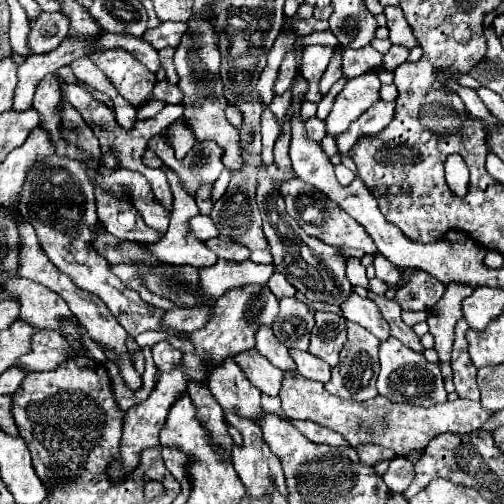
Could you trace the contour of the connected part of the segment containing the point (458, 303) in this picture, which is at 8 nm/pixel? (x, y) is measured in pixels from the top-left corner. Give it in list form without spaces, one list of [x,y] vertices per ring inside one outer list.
[[[447,285],[441,301],[428,312],[426,319],[429,333],[435,337],[435,351],[439,353],[439,365],[443,371],[447,391],[453,391],[453,371],[449,361],[451,361],[455,338],[455,325],[463,318],[463,299],[471,295],[473,291],[474,288],[467,285],[465,285],[465,289],[451,289],[451,285]]]

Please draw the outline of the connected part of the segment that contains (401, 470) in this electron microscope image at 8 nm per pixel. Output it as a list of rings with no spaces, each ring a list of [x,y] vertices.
[[[393,457],[389,461],[389,469],[387,473],[383,475],[383,481],[385,485],[393,491],[393,493],[399,493],[403,495],[407,491],[407,487],[411,485],[415,477],[415,469],[413,469],[413,463],[405,457]]]

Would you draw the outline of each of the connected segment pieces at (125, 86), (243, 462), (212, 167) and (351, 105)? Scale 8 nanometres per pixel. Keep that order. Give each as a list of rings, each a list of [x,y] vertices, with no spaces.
[[[121,49],[95,51],[89,55],[89,59],[109,75],[115,89],[135,107],[141,107],[149,101],[149,93],[155,85],[155,75],[135,57],[131,57],[131,53]]]
[[[225,411],[225,421],[227,421],[231,427],[235,427],[235,429],[241,433],[241,437],[243,437],[243,445],[233,445],[231,461],[233,461],[233,467],[235,467],[237,475],[239,475],[239,479],[243,481],[243,485],[245,485],[245,489],[247,489],[247,495],[249,495],[249,497],[269,495],[269,489],[271,489],[273,485],[277,485],[277,487],[281,489],[281,493],[287,495],[287,493],[285,493],[285,477],[283,477],[283,473],[281,473],[281,463],[279,463],[279,459],[269,451],[269,447],[265,445],[263,437],[261,437],[259,425],[253,423],[251,419],[247,419],[247,417],[241,417],[241,415],[233,413],[233,411]]]
[[[209,141],[205,145],[195,143],[185,159],[181,159],[181,167],[175,173],[179,175],[187,191],[195,195],[197,185],[213,183],[221,171],[221,149],[217,149],[217,145]]]
[[[370,71],[347,81],[345,89],[335,97],[329,117],[325,119],[329,137],[337,137],[347,131],[355,119],[379,101],[381,82],[376,75],[375,71]]]

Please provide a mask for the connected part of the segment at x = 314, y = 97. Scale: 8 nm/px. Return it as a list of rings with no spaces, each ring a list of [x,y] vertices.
[[[305,47],[303,57],[301,57],[301,75],[309,81],[305,101],[319,103],[323,99],[317,83],[329,65],[331,53],[333,53],[333,47]]]

